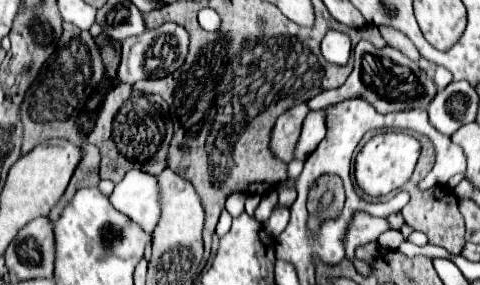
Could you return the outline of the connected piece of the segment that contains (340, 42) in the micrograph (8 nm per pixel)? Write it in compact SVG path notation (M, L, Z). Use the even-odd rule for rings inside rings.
M330 30L323 38L320 49L327 62L337 64L337 66L345 66L352 53L352 44L348 35Z

